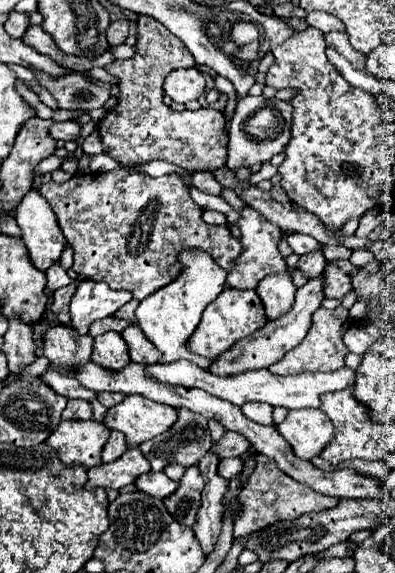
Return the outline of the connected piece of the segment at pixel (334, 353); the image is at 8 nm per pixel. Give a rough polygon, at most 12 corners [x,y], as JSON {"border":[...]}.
{"border":[[317,308],[303,342],[269,372],[343,368],[349,310]]}

